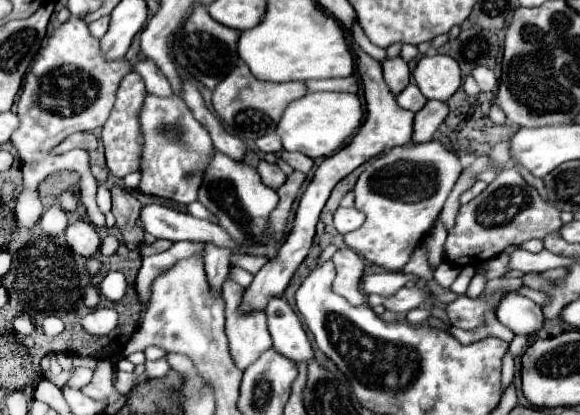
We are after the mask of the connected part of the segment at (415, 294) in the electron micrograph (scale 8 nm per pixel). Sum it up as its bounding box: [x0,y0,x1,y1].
[368,287,430,313]

